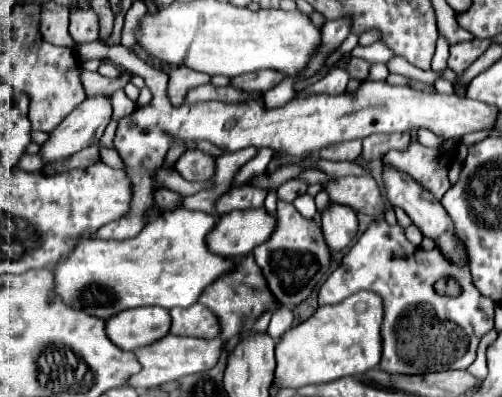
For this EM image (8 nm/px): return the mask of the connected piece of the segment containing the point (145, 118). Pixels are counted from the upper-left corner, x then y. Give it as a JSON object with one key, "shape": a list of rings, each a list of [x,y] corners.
{"shape":[[[95,41],[88,44],[77,45],[75,53],[81,62],[92,59],[111,60],[113,64],[119,64],[123,70],[133,70],[137,72],[139,76],[143,76],[147,88],[151,90],[153,98],[147,106],[135,110],[133,114],[125,116],[119,120],[119,126],[117,126],[117,132],[115,132],[115,138],[113,138],[113,146],[115,150],[119,152],[123,164],[127,166],[125,174],[131,182],[131,188],[133,188],[133,198],[131,198],[131,208],[129,208],[129,214],[125,214],[123,218],[115,220],[115,222],[109,222],[105,224],[101,230],[97,230],[95,238],[101,238],[101,240],[127,240],[127,238],[133,238],[141,232],[141,228],[149,222],[149,212],[153,210],[155,202],[153,202],[153,194],[155,190],[163,188],[163,184],[159,184],[155,178],[153,178],[153,172],[159,170],[159,168],[167,168],[165,166],[165,156],[167,156],[167,150],[173,142],[171,134],[165,134],[161,128],[159,128],[159,120],[163,116],[167,116],[171,110],[173,110],[173,104],[169,102],[169,96],[167,96],[167,82],[169,82],[169,76],[167,72],[163,70],[155,70],[153,66],[145,64],[143,60],[137,58],[137,54],[133,54],[131,50],[127,50],[125,46],[113,46],[113,48],[107,48],[99,41]]]}

